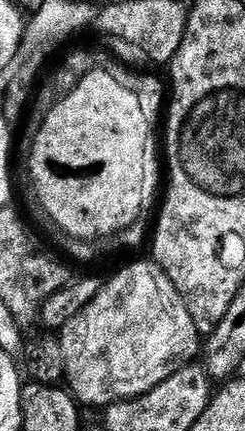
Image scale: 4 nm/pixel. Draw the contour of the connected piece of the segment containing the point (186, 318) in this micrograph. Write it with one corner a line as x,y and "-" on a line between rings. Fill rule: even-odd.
152,260
137,261
121,269
73,319
59,330
63,359
64,380
67,388
84,406
108,407
114,401
129,401
151,391
176,369
196,362
203,349
203,337
189,306
171,279

